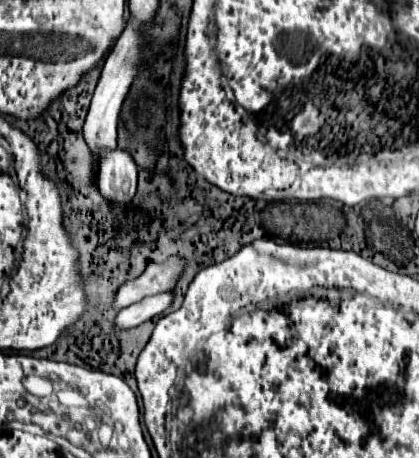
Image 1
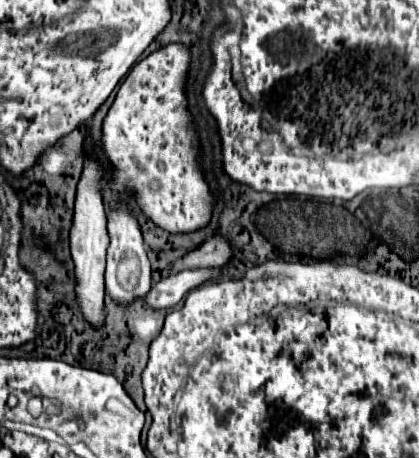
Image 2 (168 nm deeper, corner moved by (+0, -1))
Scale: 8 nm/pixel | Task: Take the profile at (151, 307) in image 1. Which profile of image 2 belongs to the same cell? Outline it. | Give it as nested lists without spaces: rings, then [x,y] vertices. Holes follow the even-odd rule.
[[[213,268],[213,270],[185,270],[185,272],[179,272],[179,274],[171,274],[171,276],[159,280],[157,284],[153,284],[143,300],[147,302],[149,308],[155,308],[155,310],[173,308],[183,300],[183,296],[189,290],[197,288],[199,284],[203,284],[205,280],[209,280],[217,272],[219,272],[219,268]]]

